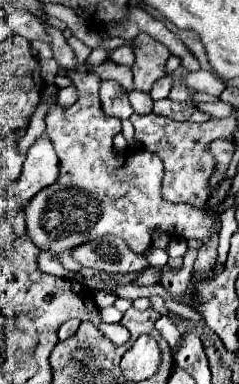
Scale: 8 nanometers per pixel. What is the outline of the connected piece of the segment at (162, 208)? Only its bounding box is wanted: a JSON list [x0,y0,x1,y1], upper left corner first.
[25,71,215,255]

